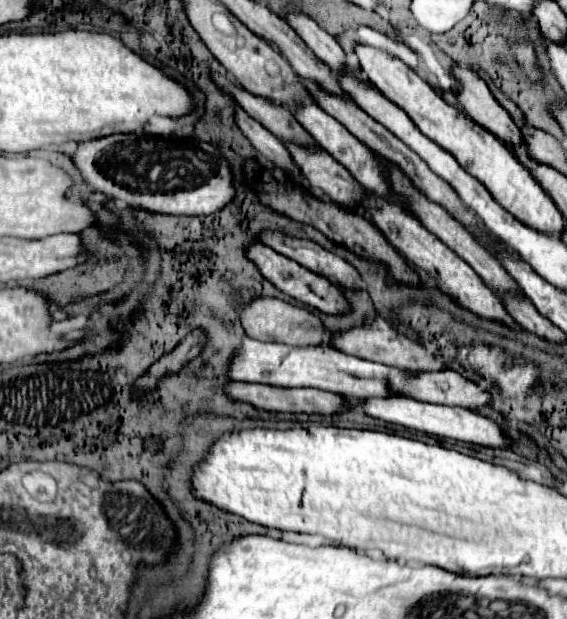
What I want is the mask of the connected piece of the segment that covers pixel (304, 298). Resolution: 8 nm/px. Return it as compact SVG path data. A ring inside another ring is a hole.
M250 242L246 246L246 258L260 270L260 274L272 282L278 290L282 290L284 294L292 296L294 300L302 302L302 304L308 304L320 312L326 312L326 314L344 314L346 312L346 300L342 298L340 290L336 290L324 276L300 266L298 262L278 254L276 250L272 250L270 246L262 244L262 242Z

